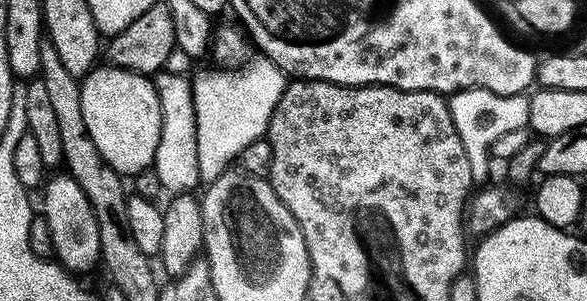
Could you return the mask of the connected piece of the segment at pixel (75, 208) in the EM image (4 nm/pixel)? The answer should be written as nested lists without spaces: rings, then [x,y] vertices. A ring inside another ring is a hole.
[[[70,174],[55,176],[46,181],[41,214],[49,222],[49,234],[53,234],[54,259],[72,274],[87,272],[101,260],[101,230],[97,230],[97,214],[85,198],[85,190],[77,186]]]

